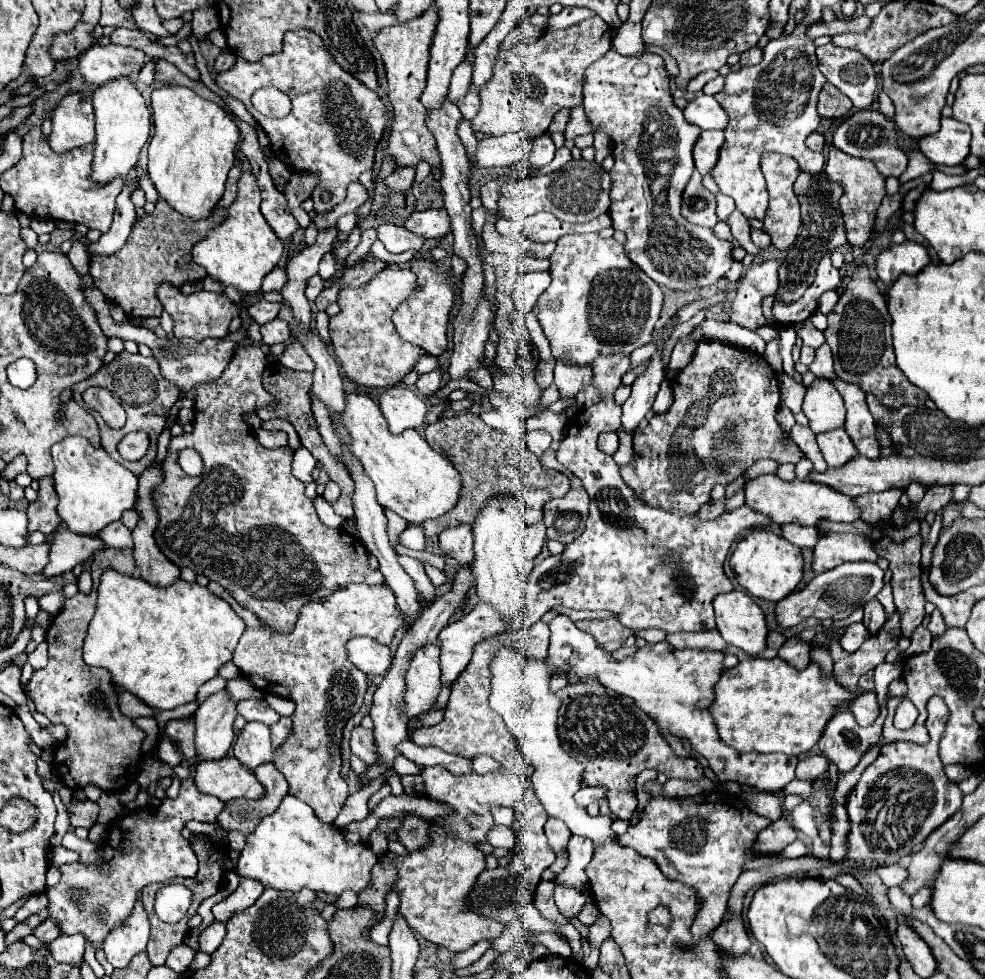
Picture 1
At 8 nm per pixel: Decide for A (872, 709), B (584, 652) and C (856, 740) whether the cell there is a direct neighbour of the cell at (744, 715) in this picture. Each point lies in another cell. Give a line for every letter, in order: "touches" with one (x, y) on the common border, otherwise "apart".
A: touches (854, 700)
B: touches (730, 745)
C: touches (829, 723)

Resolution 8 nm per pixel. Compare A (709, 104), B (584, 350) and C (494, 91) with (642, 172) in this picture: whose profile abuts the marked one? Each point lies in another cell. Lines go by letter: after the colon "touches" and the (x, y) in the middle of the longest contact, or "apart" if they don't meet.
A: touches (690, 122)
B: touches (640, 268)
C: touches (585, 73)

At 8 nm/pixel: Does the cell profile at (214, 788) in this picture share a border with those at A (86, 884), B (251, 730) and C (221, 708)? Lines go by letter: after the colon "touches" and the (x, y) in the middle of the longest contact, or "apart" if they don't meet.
A: touches (206, 792)
B: touches (242, 763)
C: touches (214, 760)

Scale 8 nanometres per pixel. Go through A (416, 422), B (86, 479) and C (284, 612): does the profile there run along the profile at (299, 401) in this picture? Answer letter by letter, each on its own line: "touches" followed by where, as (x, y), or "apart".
A: apart
B: apart
C: touches (265, 390)

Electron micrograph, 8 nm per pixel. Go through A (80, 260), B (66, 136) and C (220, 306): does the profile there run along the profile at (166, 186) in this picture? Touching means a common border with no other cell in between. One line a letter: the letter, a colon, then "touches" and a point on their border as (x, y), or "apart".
A: apart
B: apart
C: apart

